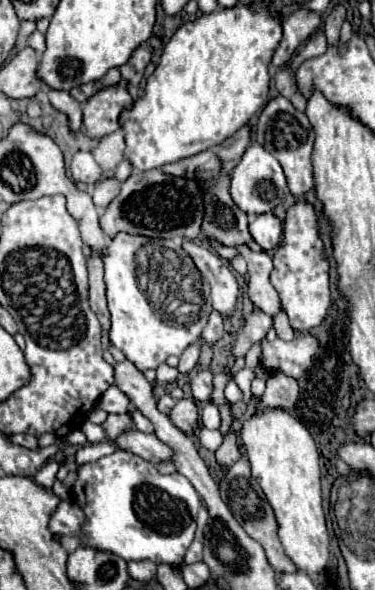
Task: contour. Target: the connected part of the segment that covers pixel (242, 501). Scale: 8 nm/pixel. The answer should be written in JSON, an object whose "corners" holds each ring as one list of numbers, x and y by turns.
{"corners":[[242,457,240,461,236,461,234,467,226,473,224,481,220,481,220,493,222,493,222,501,230,507,230,513,234,515,234,519,244,527,244,531,252,539,256,539,264,547,270,567,276,573,298,573,298,567,294,565,294,561,282,549,282,543,278,539,278,521,276,521,276,515,274,515,274,511,272,511,266,495,262,493,260,485,252,479,250,465,248,465,246,457]]}

